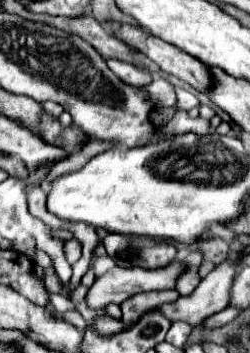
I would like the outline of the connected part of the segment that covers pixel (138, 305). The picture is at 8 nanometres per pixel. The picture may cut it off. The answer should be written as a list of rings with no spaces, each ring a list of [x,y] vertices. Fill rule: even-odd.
[[[163,289],[163,291],[147,291],[147,293],[137,293],[133,297],[129,297],[127,301],[121,303],[121,311],[123,311],[123,321],[131,323],[135,321],[143,311],[163,305],[165,301],[175,301],[179,297],[179,293],[175,289]]]

